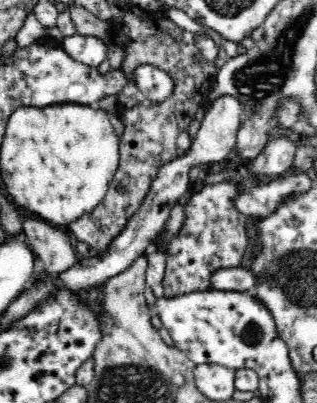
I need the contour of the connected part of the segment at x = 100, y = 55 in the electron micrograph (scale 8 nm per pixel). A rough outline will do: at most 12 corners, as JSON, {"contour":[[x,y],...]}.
{"contour":[[76,34],[61,48],[74,61],[97,68],[106,59],[106,40]]}

